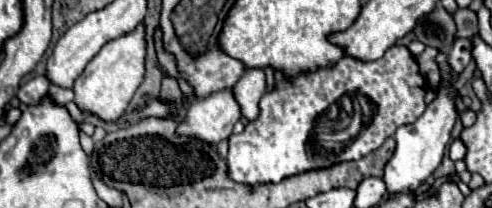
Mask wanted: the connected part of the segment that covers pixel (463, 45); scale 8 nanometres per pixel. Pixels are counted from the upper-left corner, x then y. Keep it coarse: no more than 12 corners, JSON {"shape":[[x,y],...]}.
{"shape":[[470,40],[454,42],[448,62],[460,74],[472,60]]}

